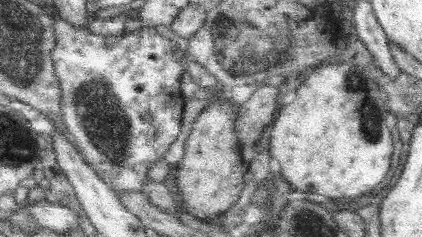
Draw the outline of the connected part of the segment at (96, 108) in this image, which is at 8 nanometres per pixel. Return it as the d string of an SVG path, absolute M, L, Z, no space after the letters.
M56 16L56 52L54 52L54 62L56 62L56 74L60 76L62 88L64 88L64 124L68 128L68 138L70 142L74 142L78 146L78 150L84 154L86 162L96 168L100 172L100 176L116 190L116 192L144 192L146 180L148 180L148 168L150 164L158 162L164 158L164 154L168 152L168 148L176 142L176 138L180 136L182 130L182 110L184 110L184 102L186 96L182 92L182 76L186 74L186 64L180 64L176 54L172 52L172 40L162 38L154 28L142 28L138 32L126 34L126 36L114 36L114 38L104 38L104 36L96 36L92 34L88 28L84 30L76 30L74 24L60 20Z

